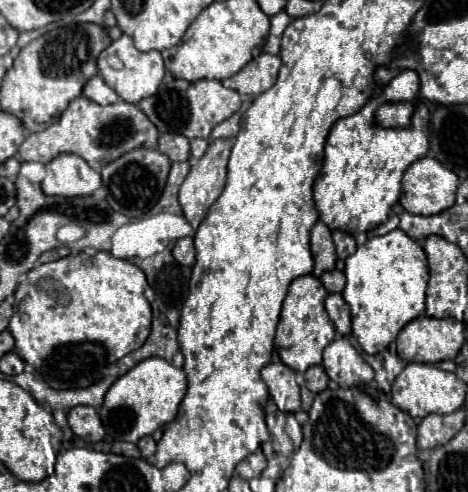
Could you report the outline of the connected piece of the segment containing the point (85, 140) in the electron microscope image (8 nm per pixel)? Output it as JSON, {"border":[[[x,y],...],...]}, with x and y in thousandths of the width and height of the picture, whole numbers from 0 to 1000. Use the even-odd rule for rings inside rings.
{"border":[[[182,195],[160,199],[143,224],[126,236],[122,248],[113,248],[92,268],[62,272],[53,289],[41,301],[41,313],[58,329],[105,329],[122,313],[156,309],[186,325],[186,333],[203,346],[216,346],[224,333],[241,329],[250,317],[263,317],[267,309],[280,309],[284,301],[331,301],[335,297],[335,260],[327,248],[301,228],[297,215],[276,207],[246,207],[233,215],[216,215]]]}

